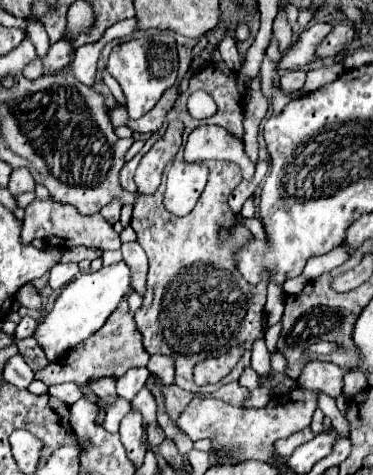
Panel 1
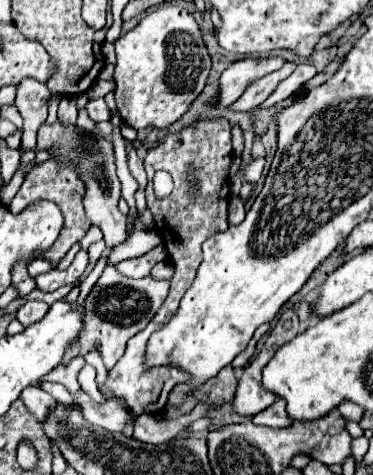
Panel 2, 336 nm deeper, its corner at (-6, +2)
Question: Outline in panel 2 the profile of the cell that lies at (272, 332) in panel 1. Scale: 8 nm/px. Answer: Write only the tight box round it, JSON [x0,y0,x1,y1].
[134,404,210,444]

